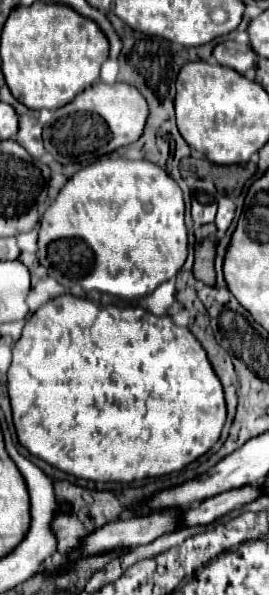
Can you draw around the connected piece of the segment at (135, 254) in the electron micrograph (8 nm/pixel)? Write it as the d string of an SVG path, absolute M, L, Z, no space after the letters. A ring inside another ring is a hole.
M124 157L102 159L102 161L96 161L96 163L80 169L76 175L72 175L68 179L68 183L62 187L62 191L58 193L58 197L54 199L54 203L44 211L42 221L40 221L40 233L38 233L38 247L40 247L38 259L46 267L48 275L54 277L60 285L64 285L66 291L70 291L70 289L82 289L86 293L98 291L123 301L137 301L140 297L150 295L160 283L176 277L176 273L184 265L184 261L188 257L188 231L186 231L186 225L184 225L184 211L186 211L186 205L184 205L182 189L162 167L152 165L150 161L130 161L130 159L124 159Z

